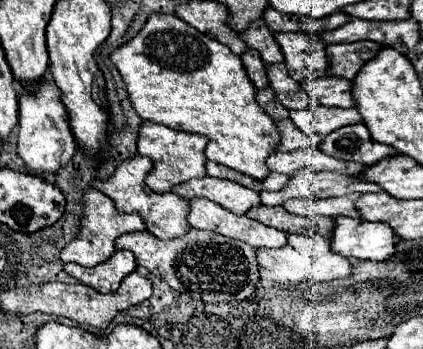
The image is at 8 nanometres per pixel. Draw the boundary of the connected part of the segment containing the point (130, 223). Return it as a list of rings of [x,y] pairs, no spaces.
[[[89,188],[83,194],[83,218],[81,218],[81,230],[75,240],[71,240],[61,250],[63,262],[77,262],[81,266],[97,266],[99,262],[105,262],[115,252],[115,238],[125,232],[137,232],[143,230],[145,222],[139,214],[121,214],[115,210],[115,204],[111,198],[107,198],[103,192]]]

